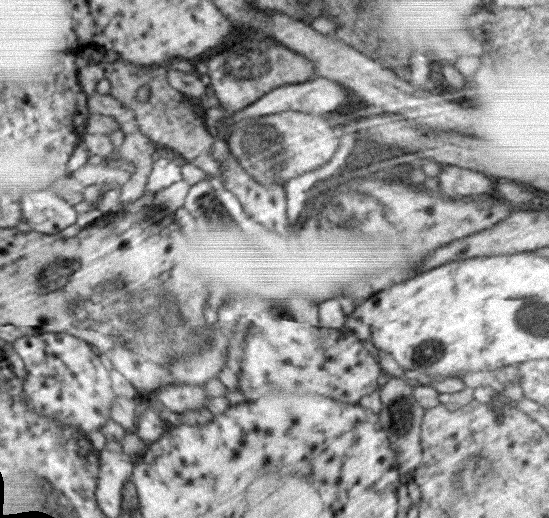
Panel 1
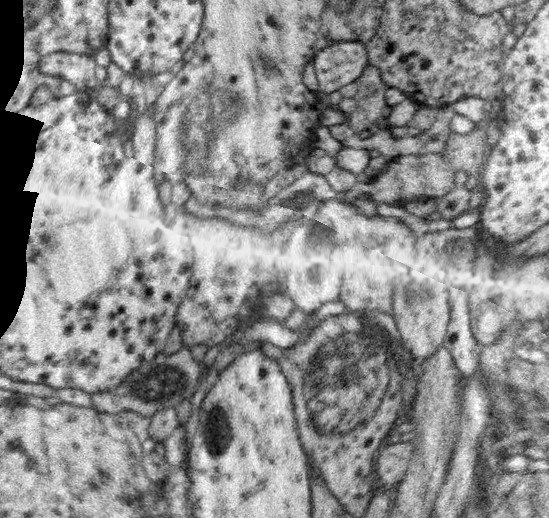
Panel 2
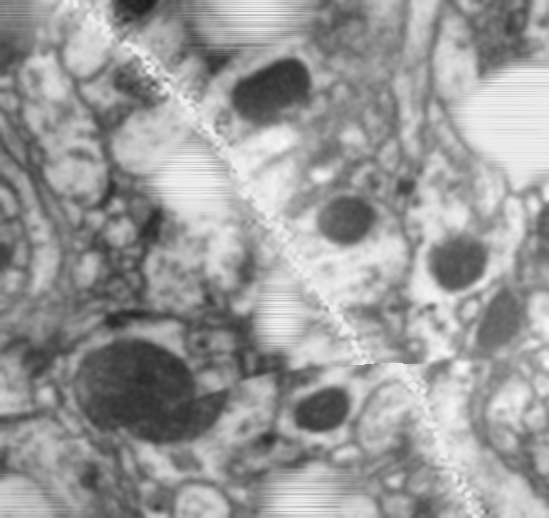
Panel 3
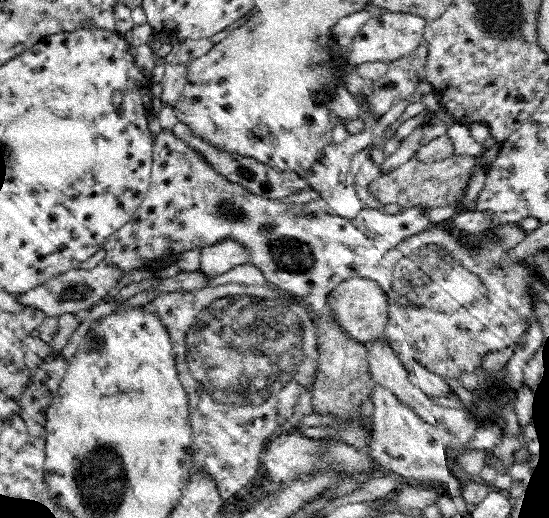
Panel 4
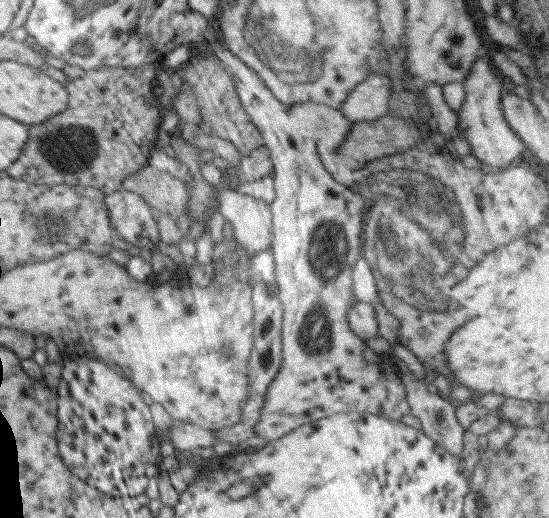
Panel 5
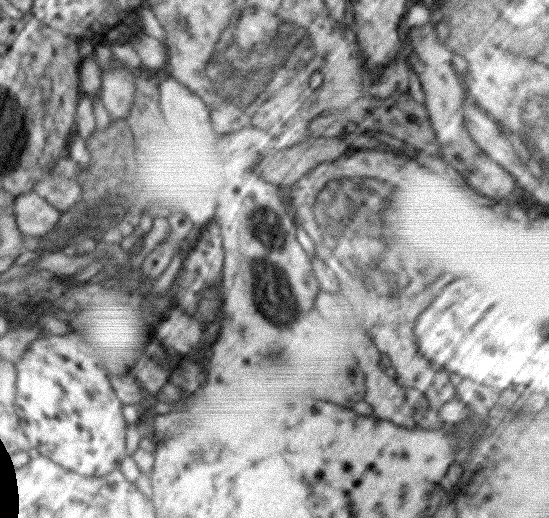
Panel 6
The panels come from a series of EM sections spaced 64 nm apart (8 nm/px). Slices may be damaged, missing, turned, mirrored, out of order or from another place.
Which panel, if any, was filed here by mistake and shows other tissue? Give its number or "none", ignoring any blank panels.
3

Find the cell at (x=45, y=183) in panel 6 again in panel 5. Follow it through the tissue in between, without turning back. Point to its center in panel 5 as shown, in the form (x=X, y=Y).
(x=161, y=193)

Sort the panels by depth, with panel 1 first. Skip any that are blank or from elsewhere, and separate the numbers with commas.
1, 2, 4, 5, 6

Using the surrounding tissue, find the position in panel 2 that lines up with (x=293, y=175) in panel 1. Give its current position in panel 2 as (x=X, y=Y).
(x=393, y=318)

